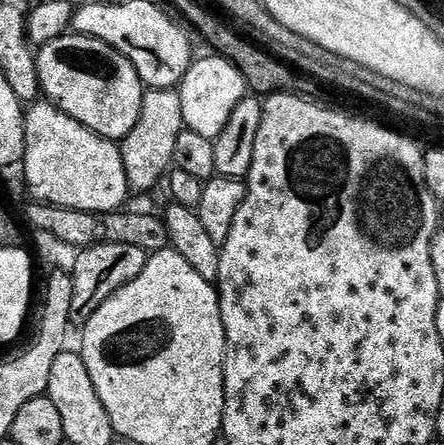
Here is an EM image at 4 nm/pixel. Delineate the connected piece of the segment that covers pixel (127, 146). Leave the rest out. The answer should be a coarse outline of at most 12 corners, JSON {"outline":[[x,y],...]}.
{"outline":[[149,89],[120,141],[126,177],[146,192],[173,165],[180,92]]}

